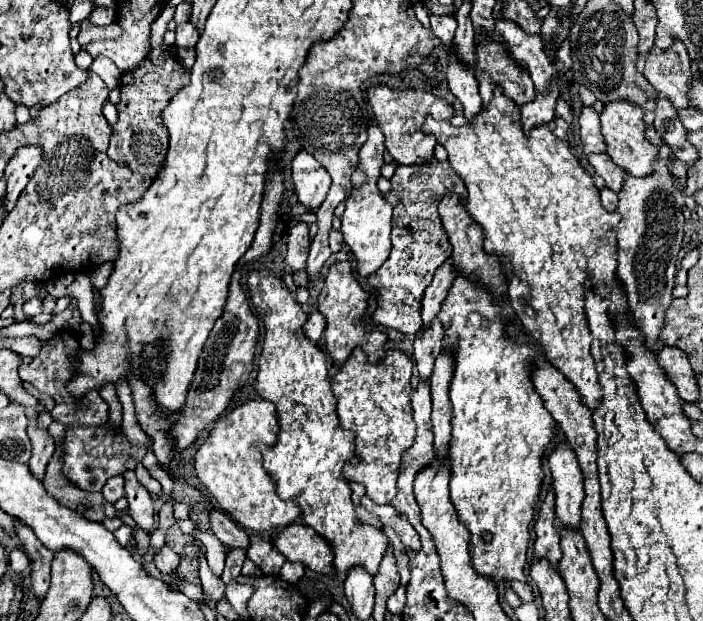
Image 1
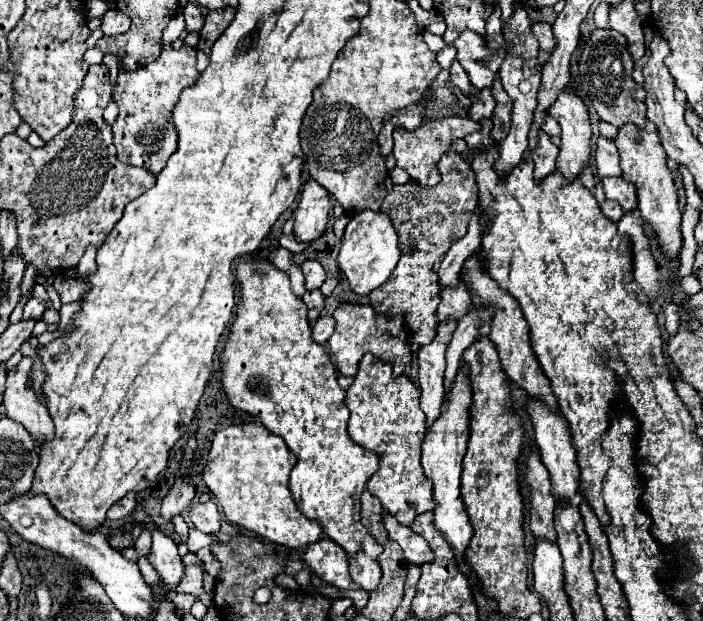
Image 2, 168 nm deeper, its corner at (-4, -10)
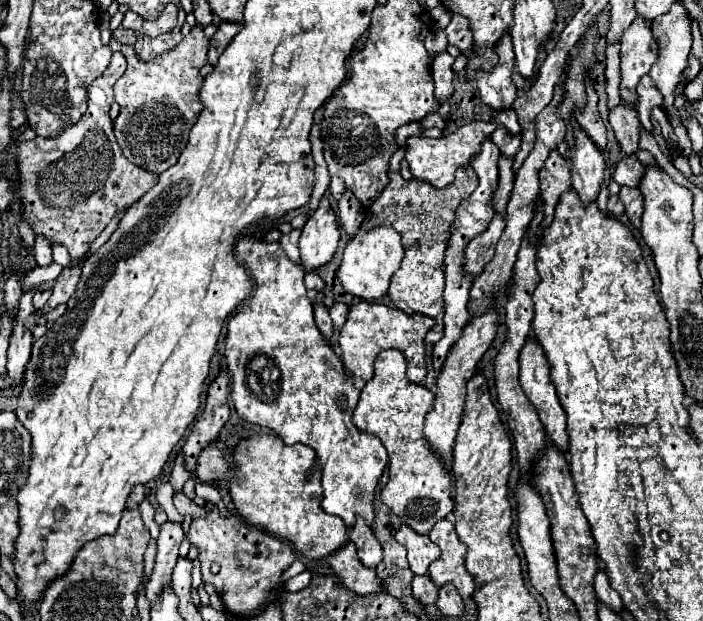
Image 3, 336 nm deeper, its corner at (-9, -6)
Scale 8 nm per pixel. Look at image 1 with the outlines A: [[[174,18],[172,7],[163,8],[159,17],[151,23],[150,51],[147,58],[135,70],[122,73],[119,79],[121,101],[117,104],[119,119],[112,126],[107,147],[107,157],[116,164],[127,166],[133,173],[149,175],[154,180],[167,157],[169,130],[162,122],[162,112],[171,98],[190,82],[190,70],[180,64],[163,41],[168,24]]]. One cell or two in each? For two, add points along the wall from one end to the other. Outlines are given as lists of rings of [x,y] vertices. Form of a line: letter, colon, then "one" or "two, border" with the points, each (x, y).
A: one

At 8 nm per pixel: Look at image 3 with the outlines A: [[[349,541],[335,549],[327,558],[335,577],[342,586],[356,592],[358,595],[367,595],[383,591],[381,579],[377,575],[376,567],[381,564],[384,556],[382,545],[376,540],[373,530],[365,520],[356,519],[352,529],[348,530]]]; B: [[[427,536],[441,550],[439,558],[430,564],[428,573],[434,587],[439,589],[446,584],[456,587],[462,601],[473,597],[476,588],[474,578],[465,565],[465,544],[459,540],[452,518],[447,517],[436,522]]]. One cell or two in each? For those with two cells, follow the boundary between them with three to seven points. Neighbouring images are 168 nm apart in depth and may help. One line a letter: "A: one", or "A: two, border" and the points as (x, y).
A: two, border (349, 541), (354, 544), (357, 558), (366, 567), (375, 569)
B: one

